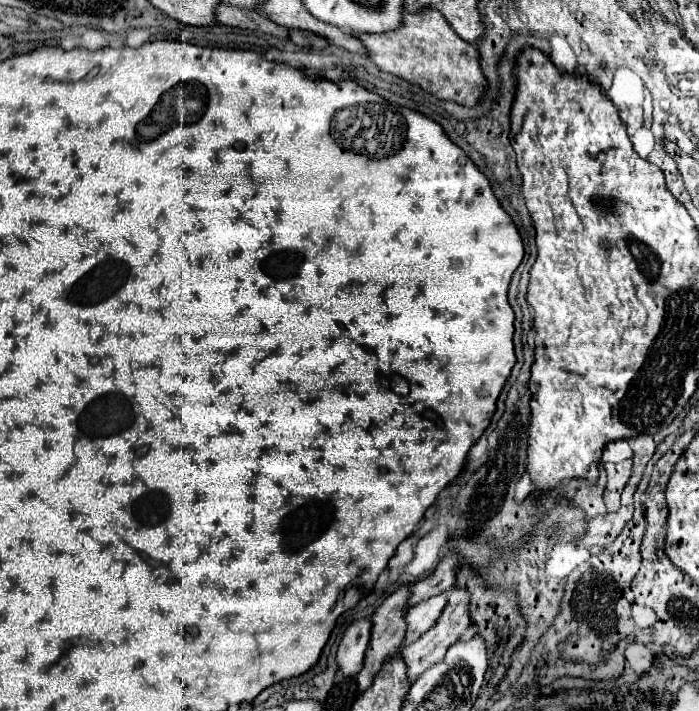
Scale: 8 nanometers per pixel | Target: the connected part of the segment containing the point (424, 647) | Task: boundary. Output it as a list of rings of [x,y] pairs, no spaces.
[[[451,590],[447,606],[441,612],[441,618],[435,622],[435,626],[431,626],[419,640],[415,640],[413,644],[401,648],[401,656],[407,664],[407,680],[413,682],[417,680],[417,676],[421,676],[421,672],[429,670],[433,664],[441,662],[441,658],[445,658],[445,652],[461,638],[461,634],[471,626],[469,620],[469,592],[467,590]]]

